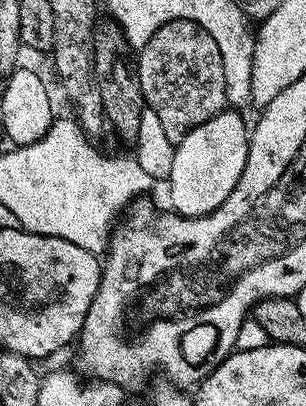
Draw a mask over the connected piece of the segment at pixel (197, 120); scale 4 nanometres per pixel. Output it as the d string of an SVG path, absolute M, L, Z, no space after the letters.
M185 18L168 21L139 49L137 66L145 105L161 121L173 145L189 131L227 107L225 53L197 22Z

